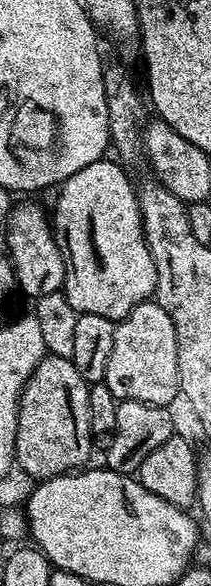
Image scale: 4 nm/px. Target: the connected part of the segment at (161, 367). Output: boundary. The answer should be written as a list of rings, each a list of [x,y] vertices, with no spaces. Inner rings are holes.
[[[155,300],[140,302],[126,318],[116,323],[115,345],[111,348],[111,360],[107,360],[103,384],[114,399],[123,402],[168,407],[169,402],[178,401],[181,381],[175,324],[171,324],[171,316],[167,316]]]

